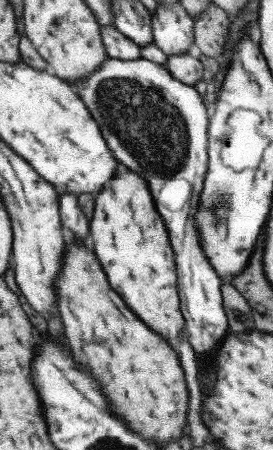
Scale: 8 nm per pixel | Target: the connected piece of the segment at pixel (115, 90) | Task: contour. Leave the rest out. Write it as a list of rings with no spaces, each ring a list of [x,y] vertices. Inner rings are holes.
[[[108,58],[98,70],[92,72],[92,74],[88,74],[88,76],[84,76],[84,78],[78,78],[72,86],[76,88],[76,92],[83,100],[85,100],[94,119],[101,124],[102,133],[116,159],[118,159],[124,167],[130,168],[134,170],[134,172],[138,172],[138,174],[144,176],[144,178],[148,180],[148,183],[150,183],[154,200],[157,201],[158,211],[161,213],[166,227],[169,228],[169,235],[171,243],[173,244],[178,271],[178,289],[181,293],[181,308],[185,315],[186,334],[188,334],[188,338],[190,338],[190,342],[192,342],[192,345],[194,346],[194,352],[196,352],[198,361],[204,361],[204,359],[206,359],[206,361],[212,361],[214,350],[222,344],[222,340],[228,335],[228,315],[224,313],[225,302],[222,302],[222,286],[224,283],[222,283],[222,278],[220,278],[218,270],[214,268],[214,264],[212,264],[209,257],[207,257],[205,246],[202,244],[202,238],[200,238],[200,230],[198,230],[198,226],[196,226],[197,217],[195,217],[199,213],[198,208],[201,207],[202,192],[205,191],[204,183],[209,171],[209,123],[211,110],[205,104],[205,96],[200,97],[200,93],[194,89],[194,86],[186,84],[182,82],[182,80],[176,78],[176,76],[169,71],[167,66],[160,65],[160,63],[144,58],[136,60]]]

